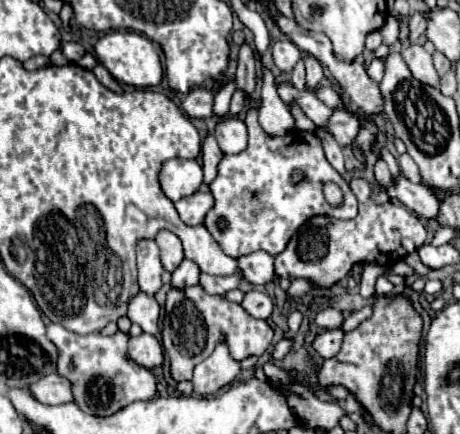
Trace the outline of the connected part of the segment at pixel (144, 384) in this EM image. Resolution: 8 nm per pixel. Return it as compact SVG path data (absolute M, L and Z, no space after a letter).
M49 323L47 337L55 343L59 351L57 373L71 381L73 399L85 413L97 415L97 417L109 417L133 401L155 397L157 381L149 369L137 365L129 357L127 333L117 331L111 337L105 337L101 333L77 335L77 333L67 331L63 325Z

